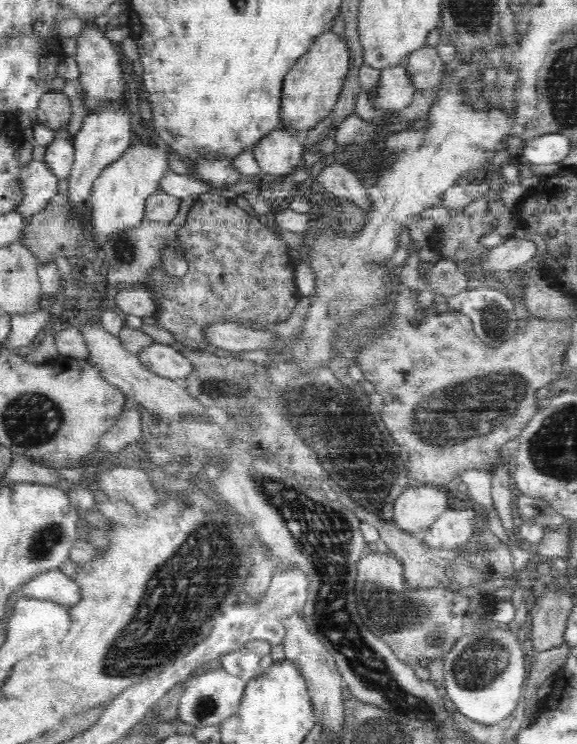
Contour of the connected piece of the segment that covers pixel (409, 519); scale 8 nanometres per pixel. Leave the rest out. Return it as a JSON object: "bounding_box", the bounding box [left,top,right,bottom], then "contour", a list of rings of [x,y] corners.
{"bounding_box":[393,486,448,534],"contour":[[[436,486],[406,488],[393,506],[393,520],[398,528],[420,534],[448,508],[448,496]]]}

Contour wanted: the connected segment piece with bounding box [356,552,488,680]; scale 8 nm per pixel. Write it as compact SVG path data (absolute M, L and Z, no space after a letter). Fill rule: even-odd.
M364 554L360 564L358 564L358 578L356 578L356 606L363 620L364 626L375 633L380 640L383 640L395 655L413 668L416 676L422 680L428 680L430 673L427 667L422 667L418 658L438 658L445 657L454 644L460 640L464 634L476 632L480 624L486 620L488 610L482 610L481 615L466 615L466 610L471 605L472 596L467 596L464 591L452 592L447 587L436 588L411 588L403 577L404 564L400 557L379 554Z

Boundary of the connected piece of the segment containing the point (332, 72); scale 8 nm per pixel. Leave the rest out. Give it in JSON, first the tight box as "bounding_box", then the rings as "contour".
{"bounding_box":[280,32,350,137],"contour":[[[324,32],[316,36],[308,52],[298,58],[290,73],[283,80],[280,126],[288,124],[295,134],[302,137],[308,130],[312,130],[322,118],[326,118],[335,107],[350,63],[346,40],[342,42],[340,36],[332,32]]]}

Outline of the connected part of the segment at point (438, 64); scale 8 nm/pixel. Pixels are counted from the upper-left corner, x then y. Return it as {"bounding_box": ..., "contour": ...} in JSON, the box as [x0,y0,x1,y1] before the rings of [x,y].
{"bounding_box":[403,45,446,91],"contour":[[[426,45],[418,51],[411,52],[403,64],[416,91],[434,88],[444,78],[446,70],[446,64],[442,62],[438,52],[434,47]]]}

